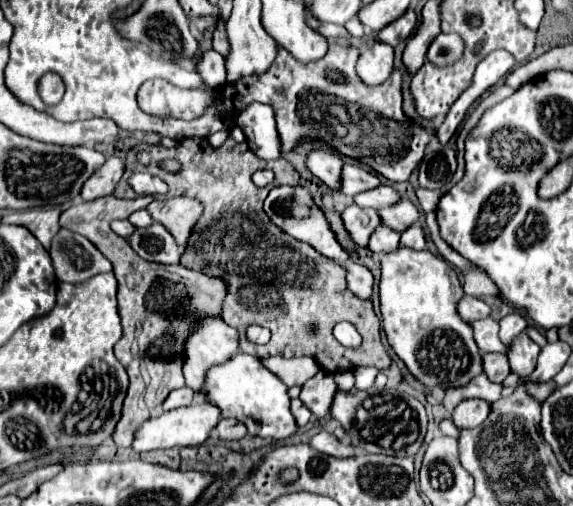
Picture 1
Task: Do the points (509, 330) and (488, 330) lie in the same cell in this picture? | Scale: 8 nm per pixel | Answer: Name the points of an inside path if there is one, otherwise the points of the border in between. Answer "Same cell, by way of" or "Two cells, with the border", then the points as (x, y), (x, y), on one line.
Two cells, with the border (499, 323), (498, 336), (499, 339), (504, 343), (504, 346), (506, 347), (507, 351)

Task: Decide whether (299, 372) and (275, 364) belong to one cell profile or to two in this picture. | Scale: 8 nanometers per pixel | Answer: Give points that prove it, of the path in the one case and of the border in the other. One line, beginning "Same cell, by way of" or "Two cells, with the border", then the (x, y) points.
Same cell, by way of (287, 370)

